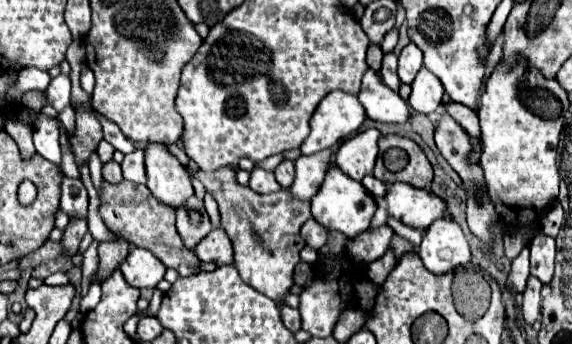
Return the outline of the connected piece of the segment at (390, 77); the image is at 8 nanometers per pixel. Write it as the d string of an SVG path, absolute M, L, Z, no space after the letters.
M386 53L386 55L384 55L380 75L382 75L382 79L384 79L384 83L386 83L388 87L392 87L394 91L398 91L400 79L398 79L398 75L396 75L396 55L394 55L394 53Z

